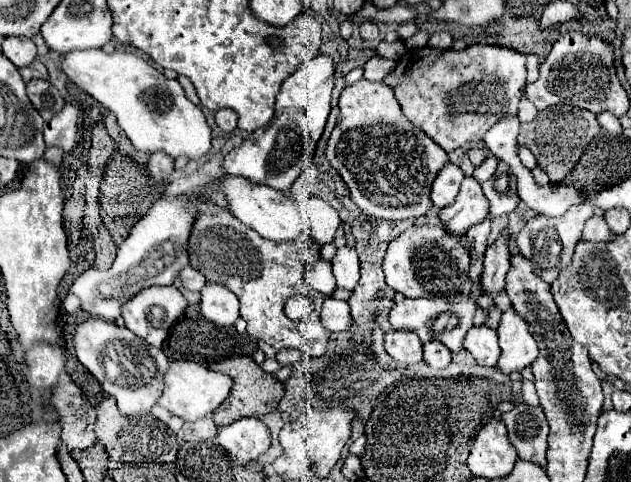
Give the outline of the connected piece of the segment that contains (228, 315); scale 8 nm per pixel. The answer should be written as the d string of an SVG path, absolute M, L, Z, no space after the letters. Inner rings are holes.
M207 285L201 291L201 313L219 327L233 327L239 319L239 299L225 285Z

